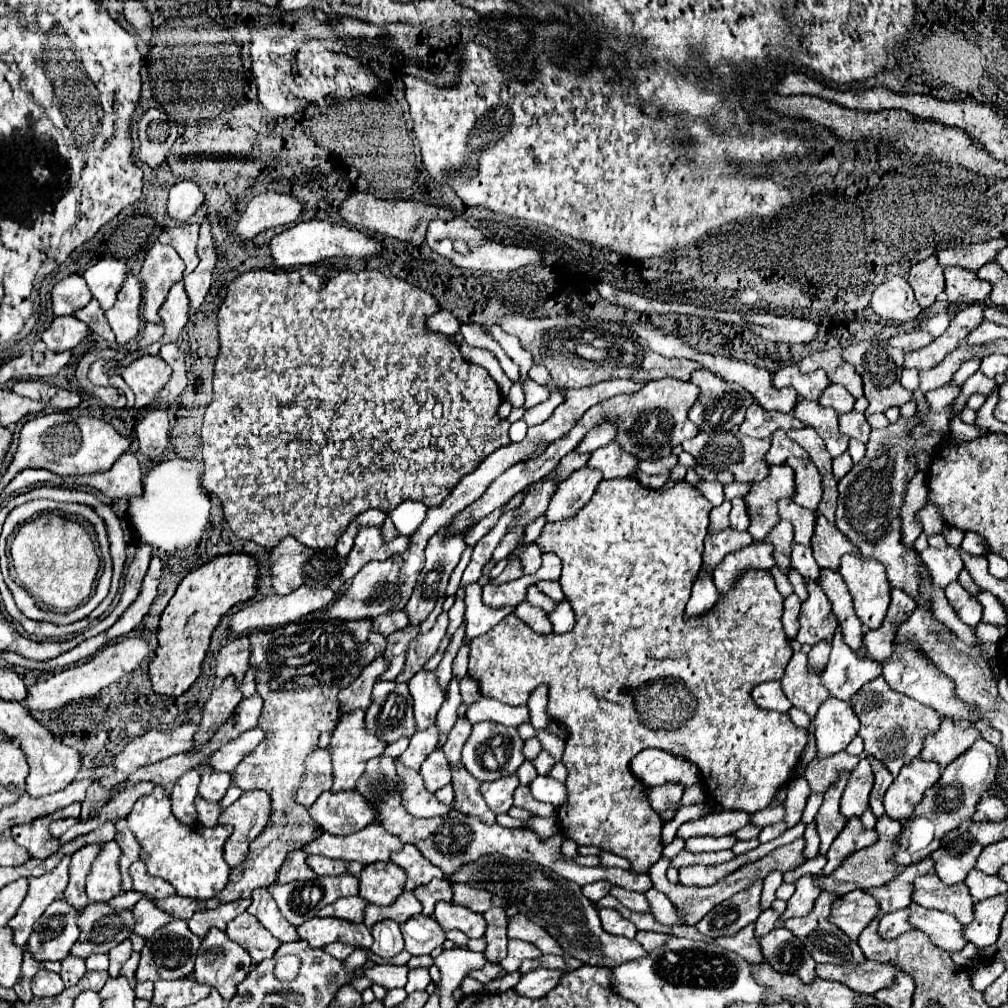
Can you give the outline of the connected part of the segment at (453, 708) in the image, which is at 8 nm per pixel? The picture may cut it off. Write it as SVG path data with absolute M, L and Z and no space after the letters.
M452 677L450 685L448 685L446 701L444 701L444 705L440 707L438 717L436 717L436 723L438 723L440 731L442 731L438 747L442 747L442 745L444 745L446 735L448 735L448 733L450 733L450 729L454 727L454 723L456 723L456 719L458 719L458 709L460 709L460 705L462 705L462 697L460 697L460 685L458 685L458 679L456 679L456 677Z

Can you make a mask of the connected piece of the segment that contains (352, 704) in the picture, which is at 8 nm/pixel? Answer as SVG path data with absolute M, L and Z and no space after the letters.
M378 657L376 661L372 661L370 667L366 667L350 687L342 689L340 705L344 705L350 713L356 709L368 709L372 699L372 687L388 667L390 667L390 659L386 657Z

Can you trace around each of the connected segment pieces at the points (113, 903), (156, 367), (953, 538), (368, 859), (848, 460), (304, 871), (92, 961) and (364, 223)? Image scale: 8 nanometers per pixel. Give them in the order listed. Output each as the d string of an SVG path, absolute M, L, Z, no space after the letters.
M128 891L128 893L124 893L124 895L118 895L118 897L114 897L114 899L110 899L108 901L108 905L112 907L112 909L116 909L116 911L122 911L122 909L132 909L140 899L142 899L144 895L142 893L134 893L134 891Z
M142 355L130 365L118 365L118 367L108 367L108 375L120 375L130 389L134 391L136 409L142 409L154 401L154 397L160 393L160 389L168 383L170 379L170 365L162 361L162 357L152 357L152 355Z
M945 526L943 533L947 544L954 545L955 547L959 547L962 542L962 537L964 537L964 532L950 526Z
M380 823L366 825L362 831L340 837L322 833L318 839L310 841L304 851L308 855L324 855L330 859L358 861L370 865L376 861L388 861L392 851L400 851L402 841L396 835L390 835Z
M848 453L836 457L834 459L834 477L836 477L836 481L840 481L850 471L850 467L852 467L852 457Z
M302 849L292 851L290 855L286 855L282 867L278 869L276 875L276 883L290 883L290 881L310 881L316 879L314 871L310 871L310 867L306 865L306 853Z
M90 955L88 959L86 959L86 967L90 969L90 971L94 971L94 969L108 969L108 955Z
M352 193L338 209L342 221L348 223L348 227L354 229L368 229L380 235L388 235L400 241L410 241L416 245L422 245L426 229L428 229L428 221L430 219L452 219L454 213L446 207L438 207L438 205L428 205L422 201L382 201L376 199L370 193Z

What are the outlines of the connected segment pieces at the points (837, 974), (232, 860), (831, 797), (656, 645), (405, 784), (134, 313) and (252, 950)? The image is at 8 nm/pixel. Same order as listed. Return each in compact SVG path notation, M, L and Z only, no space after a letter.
M866 959L860 965L818 965L816 973L822 979L840 981L846 987L856 989L856 993L874 995L876 991L888 987L900 969L894 963L878 963Z
M244 791L238 801L234 801L230 807L224 809L220 823L234 825L234 833L224 845L224 859L230 867L236 867L244 861L250 843L270 825L270 795L266 795L266 791Z
M840 771L838 781L824 793L824 803L816 815L816 825L820 833L820 853L826 855L834 839L840 835L840 831L846 827L848 819L840 813L840 799L842 791L846 789L846 783L850 779L850 771Z
M632 477L602 481L592 499L578 511L576 517L566 519L566 521L558 521L558 523L546 523L542 535L536 539L536 543L542 547L542 551L546 551L546 553L552 551L562 559L560 585L562 585L562 591L564 591L568 603L572 605L572 609L576 613L576 627L564 635L558 635L558 633L538 635L512 613L512 615L504 617L496 627L492 627L488 633L472 639L472 643L470 643L468 673L480 683L480 693L484 697L498 699L506 705L526 705L530 693L538 685L542 685L542 683L550 685L548 711L568 731L566 749L562 755L562 763L568 769L568 779L566 779L568 801L566 801L566 805L562 805L556 811L562 833L566 838L575 841L578 846L594 845L604 849L604 851L612 851L616 855L626 857L632 865L632 871L636 871L636 873L648 873L648 869L662 857L664 845L662 845L662 819L650 807L648 787L642 785L642 781L638 781L634 777L634 773L630 771L630 761L634 759L634 755L638 755L640 751L644 751L648 747L660 747L668 753L676 753L678 757L696 763L696 767L702 771L702 779L704 779L706 791L710 793L710 799L720 809L726 809L726 811L742 809L746 813L756 813L756 811L768 807L774 801L776 793L794 777L796 763L800 761L800 755L808 747L808 739L810 739L808 729L796 727L790 719L790 713L760 709L752 699L752 689L756 685L760 685L764 681L782 679L782 671L786 671L786 663L792 657L788 637L782 631L782 623L780 623L784 599L778 593L774 579L770 577L768 571L748 571L744 577L738 579L736 587L726 597L718 599L714 609L710 609L708 613L704 613L700 617L692 617L692 619L684 621L684 607L690 599L690 589L692 589L692 583L696 581L696 575L698 575L700 555L702 555L704 537L706 537L706 529L708 529L708 513L712 509L712 505L702 495L688 495L688 493L698 493L698 491L688 483L678 483L678 485L670 485L670 487L664 487L660 491L652 493L650 489L642 487L640 481L636 481Z
M394 759L394 765L402 779L400 795L402 795L402 805L406 807L408 813L412 813L414 817L432 817L432 815L446 815L450 811L450 805L440 803L434 797L434 793L426 791L420 771L402 765L400 759Z
M128 273L126 283L122 283L122 291L118 291L114 307L106 311L106 321L116 333L116 341L120 345L132 341L138 335L140 329L138 307L140 307L140 283L132 273Z
M242 913L238 915L238 919L230 921L226 927L226 935L230 935L232 941L238 941L242 947L246 947L252 961L256 963L270 959L274 951L280 947L280 941L274 939L274 935L270 935L266 927L262 927L258 919L254 919L254 915L250 913Z

